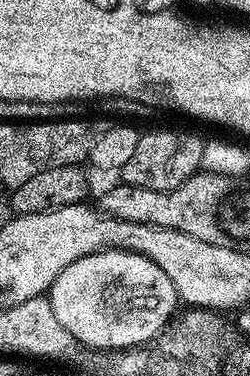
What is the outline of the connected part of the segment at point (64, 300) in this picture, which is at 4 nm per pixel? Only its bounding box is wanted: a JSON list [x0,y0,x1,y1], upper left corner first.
[49,250,177,348]

